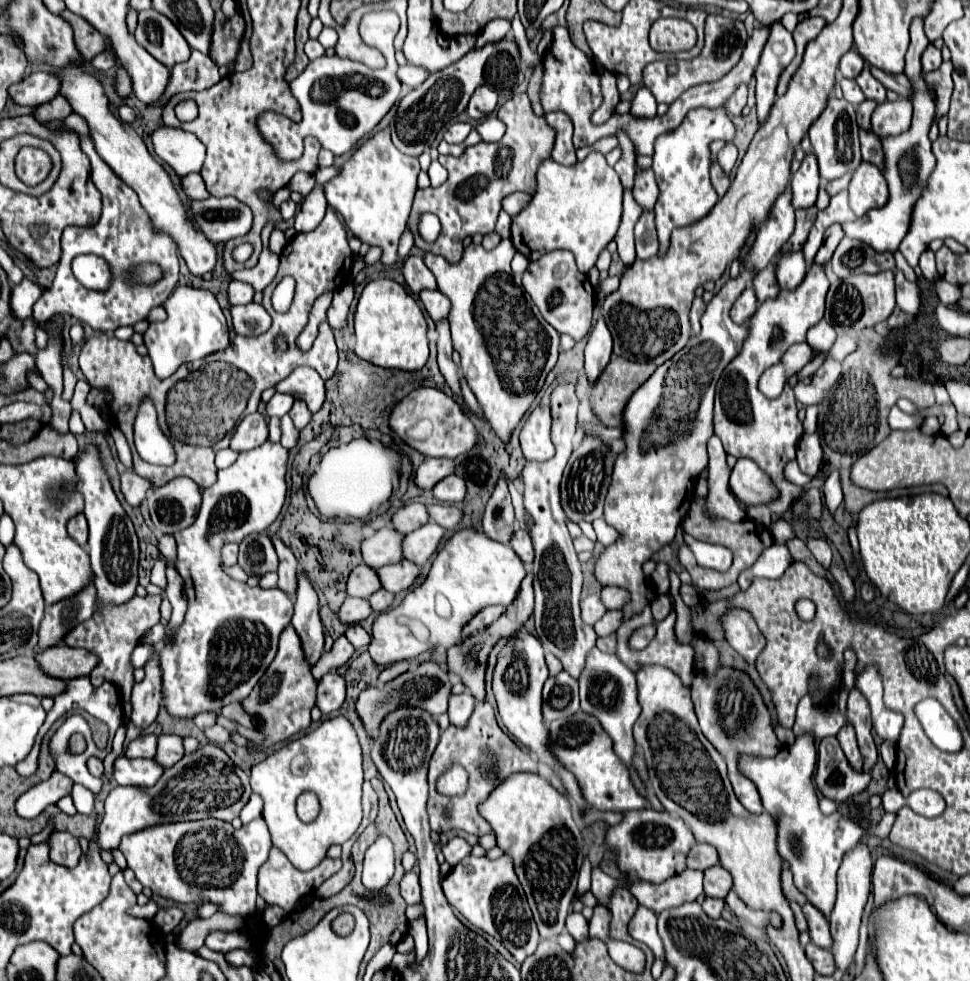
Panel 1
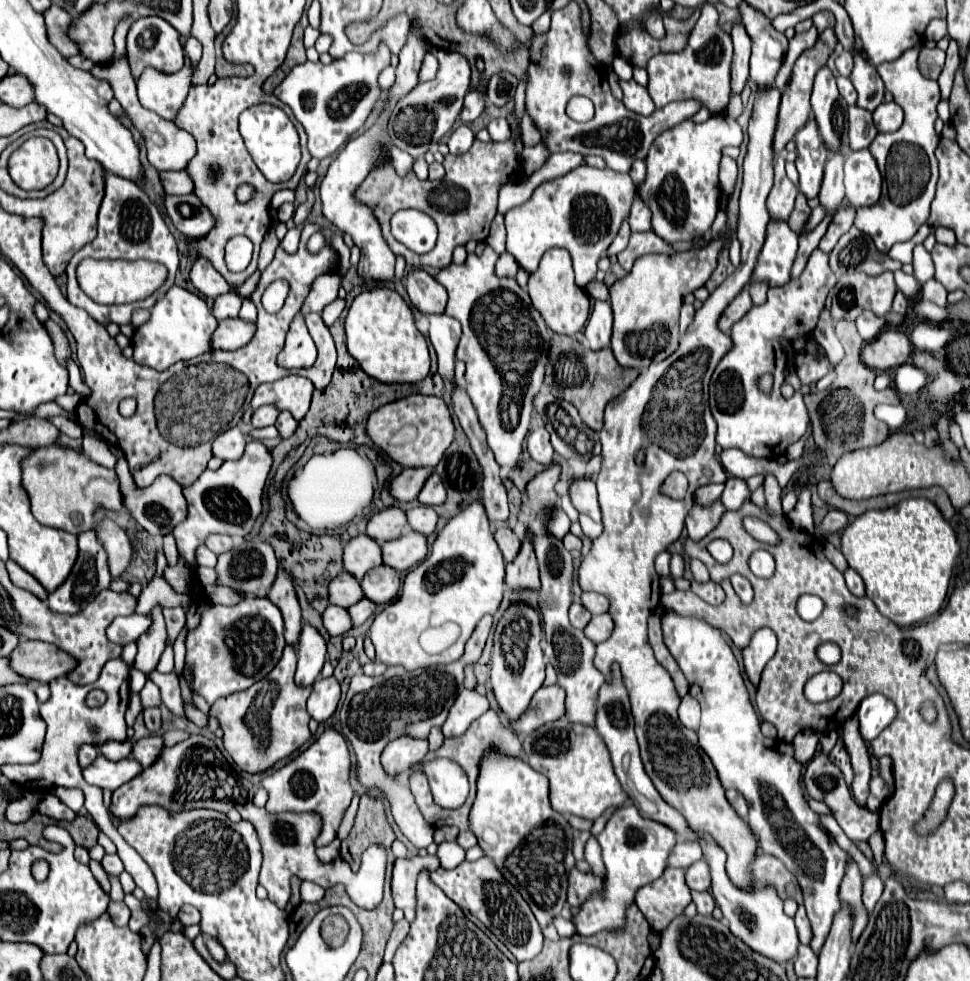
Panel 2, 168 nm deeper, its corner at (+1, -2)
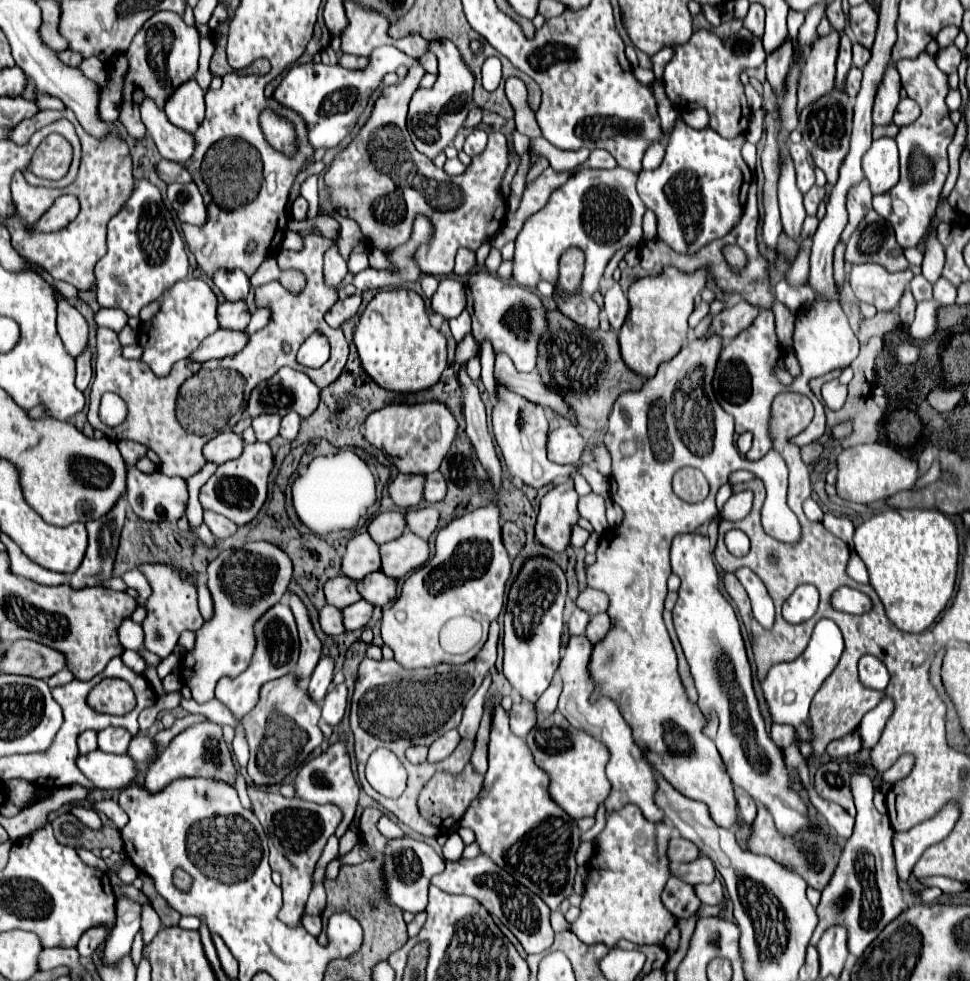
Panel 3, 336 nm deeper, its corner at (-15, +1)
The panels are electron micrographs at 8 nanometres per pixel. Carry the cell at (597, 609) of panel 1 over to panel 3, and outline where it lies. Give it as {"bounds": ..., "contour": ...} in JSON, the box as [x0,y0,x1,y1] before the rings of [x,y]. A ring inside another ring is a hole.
{"bounds":[568,609,590,635],"contour":[[[574,609],[572,615],[570,615],[570,619],[568,619],[568,633],[570,635],[582,635],[584,629],[586,629],[586,625],[588,625],[588,621],[590,621],[590,615],[586,611]]]}

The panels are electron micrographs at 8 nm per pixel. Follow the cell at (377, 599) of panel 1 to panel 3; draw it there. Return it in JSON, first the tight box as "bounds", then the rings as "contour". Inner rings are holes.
{"bounds":[344,599,374,631],"contour":[[[362,599],[358,603],[352,603],[350,607],[344,609],[344,629],[346,631],[356,631],[366,627],[374,607],[370,603],[364,603]]]}

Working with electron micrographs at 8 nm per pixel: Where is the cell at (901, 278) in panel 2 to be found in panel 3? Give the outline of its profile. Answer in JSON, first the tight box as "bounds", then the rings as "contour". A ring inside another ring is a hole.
{"bounds":[910,275,932,303],"contour":[[[916,275],[916,277],[910,281],[910,291],[912,291],[912,295],[914,295],[914,299],[916,299],[918,303],[932,299],[932,285],[930,285],[922,275]]]}

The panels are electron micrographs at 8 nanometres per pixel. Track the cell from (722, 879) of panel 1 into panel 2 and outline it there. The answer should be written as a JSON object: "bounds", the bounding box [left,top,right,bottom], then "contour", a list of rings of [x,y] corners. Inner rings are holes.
{"bounds":[686,860,712,892],"contour":[[[704,860],[692,864],[692,866],[686,870],[686,880],[688,880],[688,886],[692,886],[692,890],[708,892],[708,890],[710,890],[710,884],[712,884],[712,876],[710,876],[708,864],[706,864]]]}

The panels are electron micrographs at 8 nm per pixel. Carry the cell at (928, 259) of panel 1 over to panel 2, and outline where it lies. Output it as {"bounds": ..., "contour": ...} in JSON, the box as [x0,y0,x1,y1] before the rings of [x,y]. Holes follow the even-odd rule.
{"bounds":[914,244,934,284],"contour":[[[918,244],[914,248],[914,276],[920,284],[926,284],[928,280],[934,278],[934,264],[930,258],[930,252],[926,252],[926,248],[922,244]]]}

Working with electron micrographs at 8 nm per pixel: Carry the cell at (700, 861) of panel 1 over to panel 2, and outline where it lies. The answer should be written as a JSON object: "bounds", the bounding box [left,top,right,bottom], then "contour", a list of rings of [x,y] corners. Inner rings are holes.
{"bounds":[668,842,702,868],"contour":[[[678,842],[668,858],[668,866],[672,868],[688,868],[692,862],[702,860],[702,850],[698,842]]]}

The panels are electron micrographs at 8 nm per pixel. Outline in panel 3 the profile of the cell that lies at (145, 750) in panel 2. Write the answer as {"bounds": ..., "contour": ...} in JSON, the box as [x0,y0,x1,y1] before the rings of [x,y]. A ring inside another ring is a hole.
{"bounds":[128,735,154,763],"contour":[[[136,735],[132,737],[132,743],[128,745],[128,755],[134,759],[134,761],[142,761],[146,763],[152,755],[154,755],[154,745],[152,745],[152,739],[150,737],[144,737],[144,735]]]}

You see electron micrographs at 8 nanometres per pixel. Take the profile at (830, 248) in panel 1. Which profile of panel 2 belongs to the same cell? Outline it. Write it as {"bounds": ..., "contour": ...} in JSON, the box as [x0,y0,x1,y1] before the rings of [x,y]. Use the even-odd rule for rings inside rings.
{"bounds":[818,208,856,254],"contour":[[[848,208],[848,210],[840,210],[840,212],[834,216],[832,224],[828,226],[828,232],[826,232],[824,238],[820,240],[820,246],[818,246],[818,248],[820,248],[822,252],[826,252],[826,254],[832,252],[832,246],[836,246],[836,242],[840,240],[840,236],[842,236],[848,228],[852,228],[854,214],[856,214],[856,210],[854,210],[854,208]]]}

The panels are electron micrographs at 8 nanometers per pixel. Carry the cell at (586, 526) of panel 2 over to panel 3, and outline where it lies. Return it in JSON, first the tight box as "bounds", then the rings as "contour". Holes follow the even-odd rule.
{"bounds":[578,493,608,533],"contour":[[[590,493],[590,495],[580,497],[580,501],[578,501],[578,513],[592,523],[594,531],[604,533],[608,529],[608,521],[606,521],[606,515],[604,515],[606,507],[604,507],[604,499],[600,495]]]}

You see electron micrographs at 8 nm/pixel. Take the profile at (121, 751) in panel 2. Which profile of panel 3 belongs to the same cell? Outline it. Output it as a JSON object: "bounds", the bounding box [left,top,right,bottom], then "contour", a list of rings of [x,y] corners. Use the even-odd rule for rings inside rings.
{"bounds":[98,727,130,753],"contour":[[[108,727],[98,733],[98,749],[106,753],[126,753],[130,743],[130,733],[118,727]]]}

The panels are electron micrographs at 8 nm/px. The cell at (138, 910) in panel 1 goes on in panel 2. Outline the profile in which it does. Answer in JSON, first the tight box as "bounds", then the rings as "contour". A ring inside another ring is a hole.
{"bounds":[108,902,128,926],"contour":[[[110,902],[108,912],[110,912],[112,920],[114,920],[118,926],[126,926],[126,924],[128,924],[128,908],[126,908],[124,902]]]}

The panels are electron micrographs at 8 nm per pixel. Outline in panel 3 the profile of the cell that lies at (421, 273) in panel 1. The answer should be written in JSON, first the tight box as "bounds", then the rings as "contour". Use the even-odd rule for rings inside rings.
{"bounds":[432,277,466,319],"contour":[[[452,277],[440,279],[440,287],[432,297],[432,309],[446,319],[452,319],[460,315],[466,307],[466,297],[464,297],[464,283]]]}

